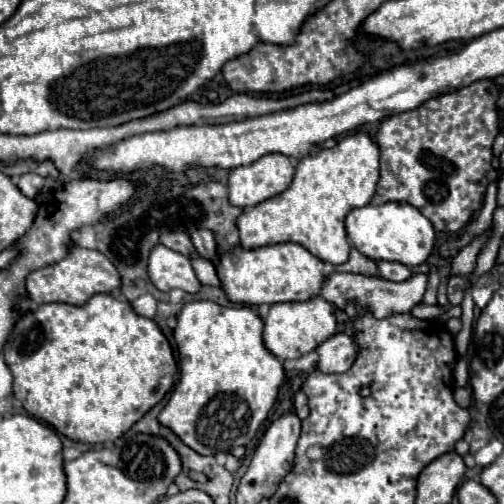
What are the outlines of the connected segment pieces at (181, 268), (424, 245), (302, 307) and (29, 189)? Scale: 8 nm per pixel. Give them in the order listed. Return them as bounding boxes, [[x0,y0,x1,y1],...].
[[148,245,202,293],[346,203,434,267],[264,295,336,359],[18,173,44,199]]

